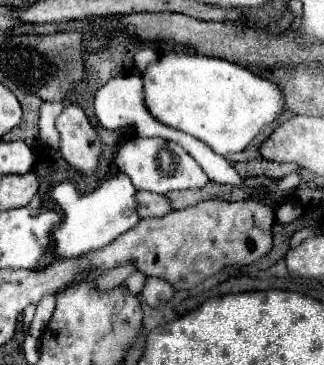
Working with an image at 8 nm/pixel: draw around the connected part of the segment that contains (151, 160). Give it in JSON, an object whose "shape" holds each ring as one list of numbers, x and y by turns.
{"shape":[[136,136,120,142,116,152,116,166,120,172,128,174,136,190,148,190,158,194,168,194,172,190,202,188,208,182,208,176,198,166,198,162,176,142,164,138,140,138]]}

